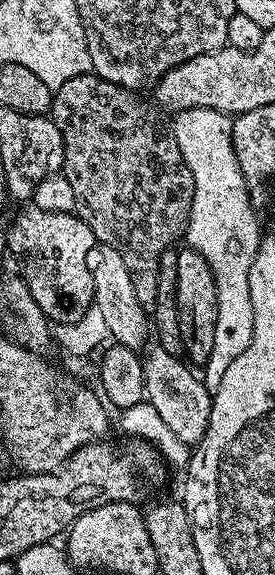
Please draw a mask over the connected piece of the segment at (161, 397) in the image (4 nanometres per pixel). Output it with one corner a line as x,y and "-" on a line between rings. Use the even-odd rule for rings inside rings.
156,344
150,345
144,351
143,361
145,396
155,408
155,412
159,412
163,424
167,424
167,428
171,428
171,432
175,432
175,436
179,436
179,440
183,440
186,444
200,442
211,420
213,396
210,387
205,387
182,359
171,356
171,352
163,352
163,348

